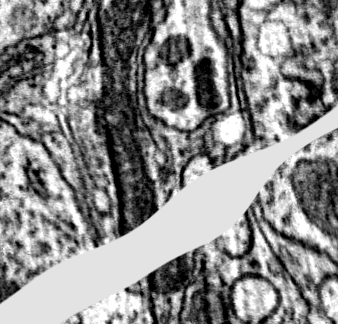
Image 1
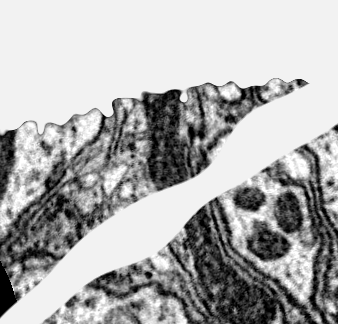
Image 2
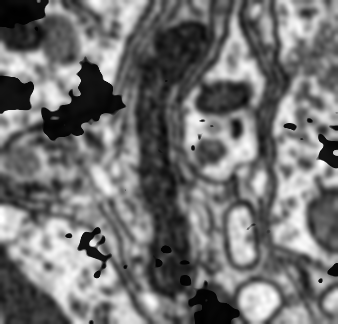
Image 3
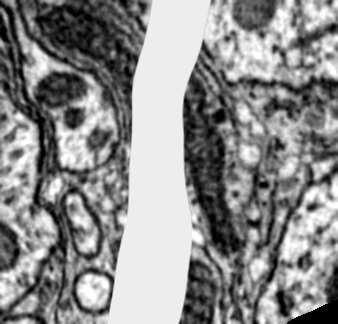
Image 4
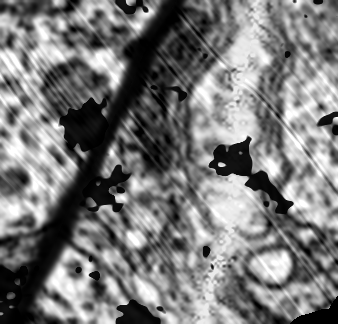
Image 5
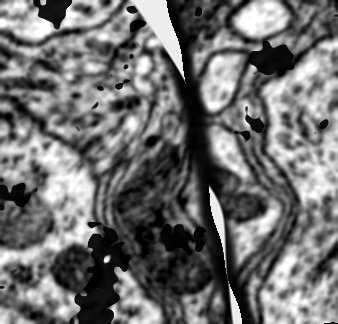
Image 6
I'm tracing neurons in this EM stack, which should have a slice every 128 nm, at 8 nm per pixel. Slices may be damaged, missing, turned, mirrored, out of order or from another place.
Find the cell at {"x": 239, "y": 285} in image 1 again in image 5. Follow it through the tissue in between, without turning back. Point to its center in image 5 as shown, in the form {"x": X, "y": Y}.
{"x": 274, "y": 267}

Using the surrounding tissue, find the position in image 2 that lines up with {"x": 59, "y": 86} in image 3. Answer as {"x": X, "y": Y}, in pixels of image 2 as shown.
{"x": 138, "y": 312}

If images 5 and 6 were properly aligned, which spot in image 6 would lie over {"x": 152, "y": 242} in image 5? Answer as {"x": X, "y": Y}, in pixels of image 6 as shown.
{"x": 151, "y": 54}

